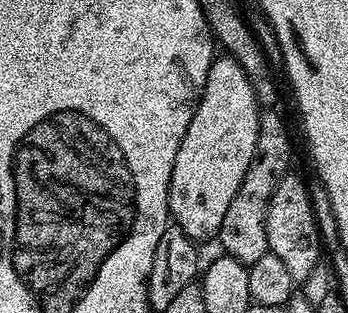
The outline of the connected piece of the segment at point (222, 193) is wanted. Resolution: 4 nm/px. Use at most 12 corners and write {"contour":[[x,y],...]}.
{"contour":[[217,56],[174,155],[168,216],[219,234],[254,159],[261,112]]}

